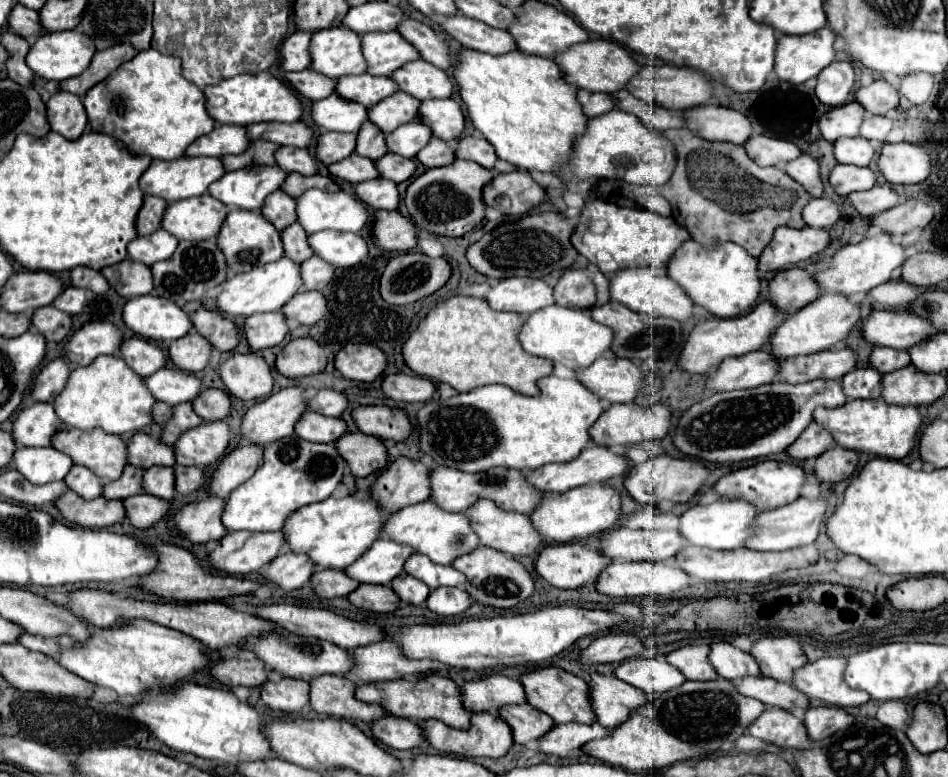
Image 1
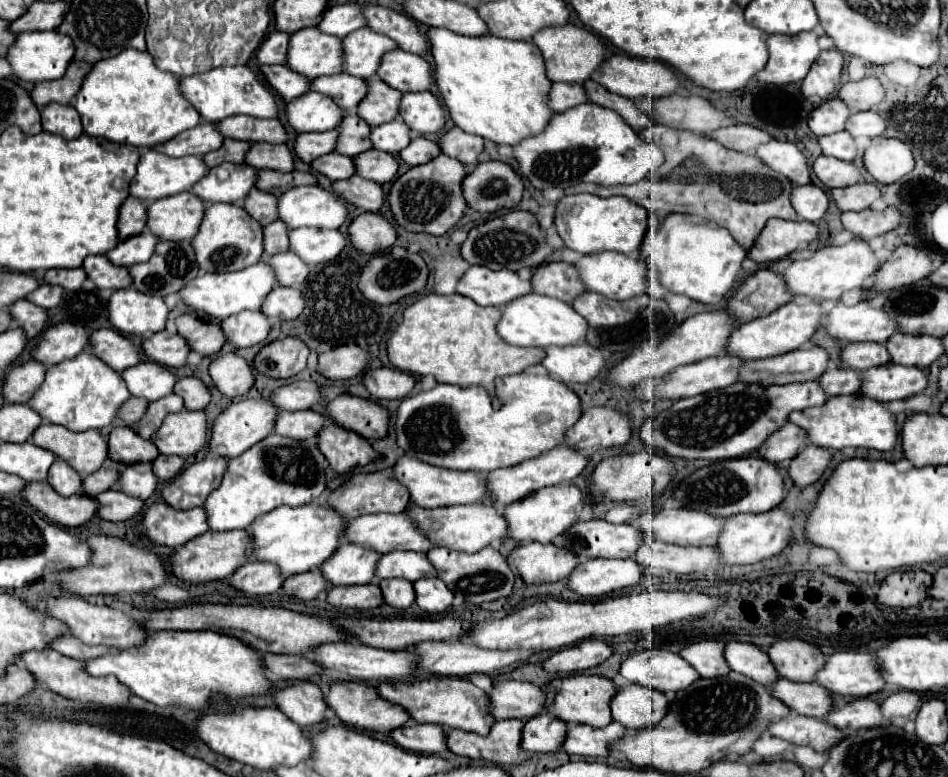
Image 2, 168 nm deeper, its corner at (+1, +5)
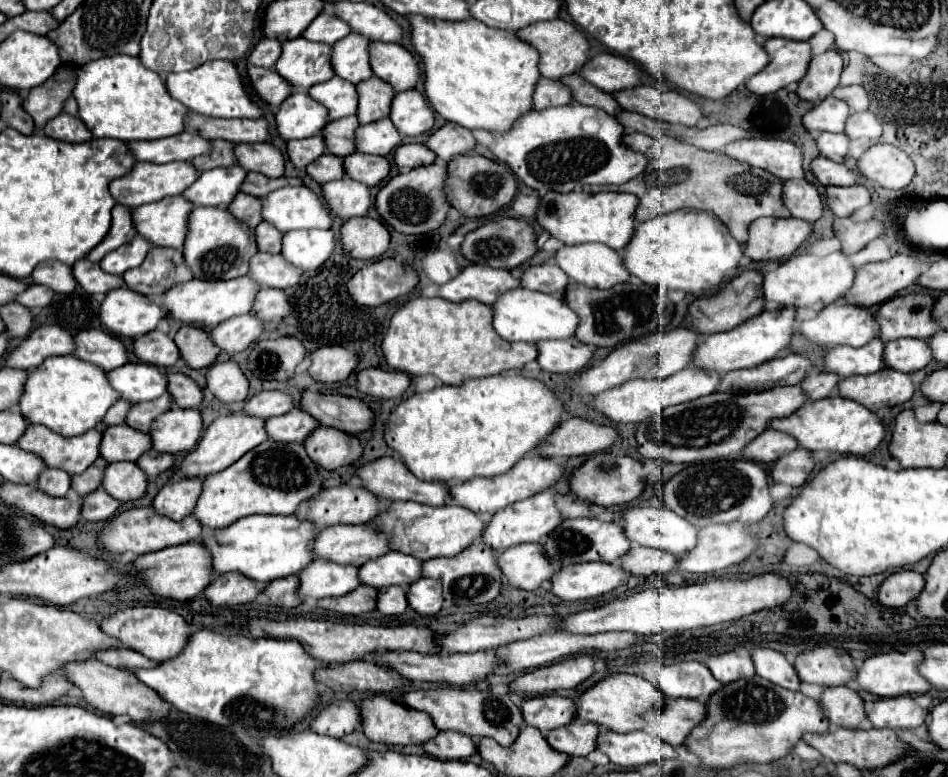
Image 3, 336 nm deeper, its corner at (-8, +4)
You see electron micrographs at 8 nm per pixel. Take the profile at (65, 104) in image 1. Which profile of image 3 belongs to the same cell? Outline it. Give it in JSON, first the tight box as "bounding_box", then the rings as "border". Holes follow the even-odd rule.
{"bounding_box":[43,114,91,142],"border":[[[59,114],[53,120],[47,122],[45,130],[43,130],[49,138],[55,140],[63,140],[63,142],[89,142],[91,140],[91,132],[85,128],[85,124],[79,118],[73,118],[69,114]]]}

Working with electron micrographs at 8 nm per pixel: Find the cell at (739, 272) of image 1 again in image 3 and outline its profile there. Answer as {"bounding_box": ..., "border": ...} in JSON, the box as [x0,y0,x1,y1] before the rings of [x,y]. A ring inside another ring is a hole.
{"bounding_box":[623,210,741,294],"border":[[[675,210],[637,224],[631,242],[623,248],[623,264],[631,276],[655,288],[677,288],[689,294],[715,292],[727,272],[739,266],[741,256],[741,244],[717,216],[693,210]]]}

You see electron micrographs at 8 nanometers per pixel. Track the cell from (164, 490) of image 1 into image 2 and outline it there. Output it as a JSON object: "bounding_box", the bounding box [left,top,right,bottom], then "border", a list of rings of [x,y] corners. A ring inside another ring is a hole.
{"bounding_box":[116,463,158,499],"border":[[[136,463],[136,465],[126,465],[122,467],[120,479],[116,483],[116,489],[138,497],[138,499],[148,499],[154,495],[158,485],[158,477],[152,471],[150,463]]]}

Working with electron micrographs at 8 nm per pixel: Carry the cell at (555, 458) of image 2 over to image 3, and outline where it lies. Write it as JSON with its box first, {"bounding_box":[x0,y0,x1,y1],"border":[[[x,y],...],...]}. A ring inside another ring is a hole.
{"bounding_box":[449,452,565,514],"border":[[[529,452],[507,474],[499,474],[493,478],[475,478],[475,480],[467,480],[463,484],[449,486],[449,498],[451,498],[451,502],[457,502],[463,508],[471,508],[471,512],[475,512],[475,514],[495,514],[497,510],[505,508],[507,504],[513,504],[517,500],[525,500],[525,498],[553,486],[563,474],[565,474],[563,464]]]}

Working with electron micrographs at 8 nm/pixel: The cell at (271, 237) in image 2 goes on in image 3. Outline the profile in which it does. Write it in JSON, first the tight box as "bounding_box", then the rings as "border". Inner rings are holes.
{"bounding_box":[255,222,283,254],"border":[[[261,222],[255,228],[255,240],[257,240],[259,252],[279,254],[281,252],[281,238],[283,238],[283,234],[275,226],[271,226],[269,222]]]}

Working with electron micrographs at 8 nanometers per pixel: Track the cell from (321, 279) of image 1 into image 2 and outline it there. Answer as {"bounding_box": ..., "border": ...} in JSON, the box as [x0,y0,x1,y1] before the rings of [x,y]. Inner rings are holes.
{"bounding_box":[270,251,310,287],"border":[[[290,251],[270,257],[270,265],[274,267],[280,285],[298,287],[306,281],[306,275],[310,275],[310,267]]]}

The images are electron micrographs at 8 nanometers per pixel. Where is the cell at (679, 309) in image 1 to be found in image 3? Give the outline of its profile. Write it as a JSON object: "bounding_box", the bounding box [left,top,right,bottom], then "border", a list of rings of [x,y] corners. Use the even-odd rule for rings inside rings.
{"bounding_box":[553,244,629,288],"border":[[[603,244],[561,246],[553,260],[569,276],[569,280],[575,280],[583,286],[611,288],[629,280],[621,254]]]}

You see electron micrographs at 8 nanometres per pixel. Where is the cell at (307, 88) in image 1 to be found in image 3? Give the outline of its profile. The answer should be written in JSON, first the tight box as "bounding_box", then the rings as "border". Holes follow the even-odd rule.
{"bounding_box":[247,66,293,106],"border":[[[249,66],[247,74],[249,74],[249,82],[251,82],[253,90],[259,94],[259,98],[263,102],[267,102],[271,106],[279,106],[293,92],[291,84],[287,84],[287,80],[277,76],[275,70]]]}

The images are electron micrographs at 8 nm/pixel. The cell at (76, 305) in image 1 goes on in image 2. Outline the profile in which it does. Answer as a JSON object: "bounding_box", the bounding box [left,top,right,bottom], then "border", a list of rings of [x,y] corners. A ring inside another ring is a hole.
{"bounding_box":[26,285,64,309],"border":[[[42,285],[38,287],[34,293],[30,293],[26,297],[28,301],[44,307],[44,309],[52,309],[52,307],[58,307],[64,299],[64,287],[58,287],[58,285]]]}

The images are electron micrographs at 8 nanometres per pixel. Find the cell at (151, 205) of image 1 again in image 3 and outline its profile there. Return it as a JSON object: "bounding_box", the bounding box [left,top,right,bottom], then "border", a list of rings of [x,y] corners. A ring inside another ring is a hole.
{"bounding_box":[85,204,135,262],"border":[[[117,204],[113,208],[113,222],[111,222],[111,228],[109,228],[107,236],[85,258],[91,260],[91,262],[99,262],[107,252],[127,244],[133,236],[135,236],[135,226],[133,226],[131,210],[127,206]]]}

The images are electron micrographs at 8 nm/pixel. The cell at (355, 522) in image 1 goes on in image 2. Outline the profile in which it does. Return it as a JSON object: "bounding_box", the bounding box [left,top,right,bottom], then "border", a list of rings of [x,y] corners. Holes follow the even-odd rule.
{"bounding_box":[250,503,346,577],"border":[[[308,503],[302,507],[278,507],[254,521],[250,533],[254,537],[254,557],[276,563],[284,577],[316,571],[342,543],[346,519],[330,511],[328,505]]]}

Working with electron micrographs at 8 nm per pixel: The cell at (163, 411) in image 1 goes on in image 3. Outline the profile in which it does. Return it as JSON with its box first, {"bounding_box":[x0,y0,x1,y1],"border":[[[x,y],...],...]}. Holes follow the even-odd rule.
{"bounding_box":[101,400,131,426],"border":[[[117,400],[117,402],[107,410],[107,416],[103,416],[101,422],[107,424],[107,426],[111,426],[111,424],[123,424],[129,408],[131,408],[131,402],[127,402],[127,400]]]}

